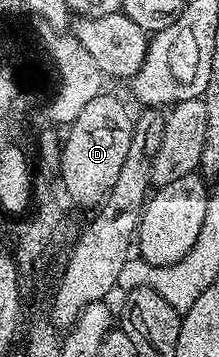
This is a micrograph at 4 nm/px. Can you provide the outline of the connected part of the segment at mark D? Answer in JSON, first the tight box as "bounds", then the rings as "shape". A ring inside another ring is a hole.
{"bounds":[59,92,134,208],"shape":[[[102,92],[84,106],[83,112],[79,112],[73,122],[68,123],[69,135],[63,138],[59,150],[59,167],[61,182],[75,205],[93,208],[104,202],[109,189],[119,177],[123,160],[127,160],[134,121],[134,115],[125,111],[119,99],[112,98],[108,92]]]}

